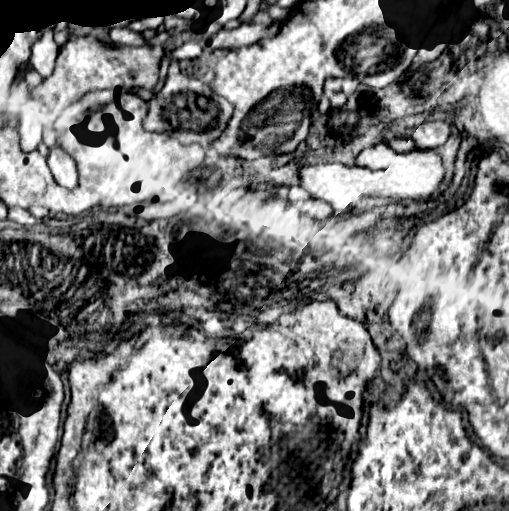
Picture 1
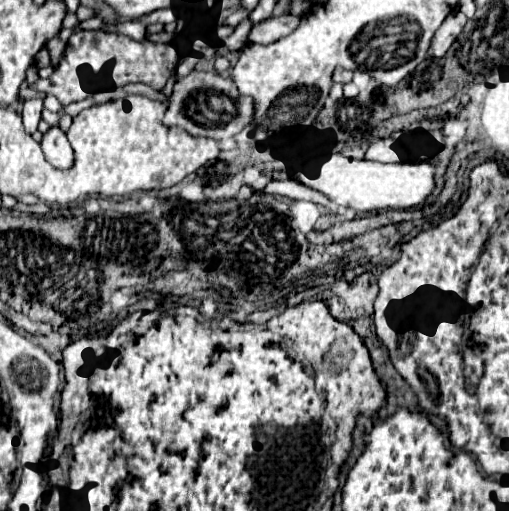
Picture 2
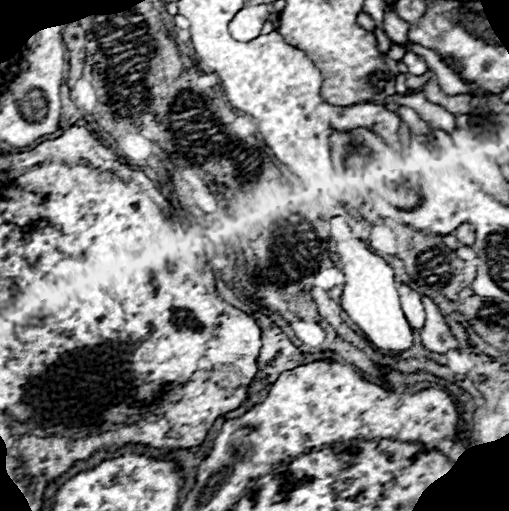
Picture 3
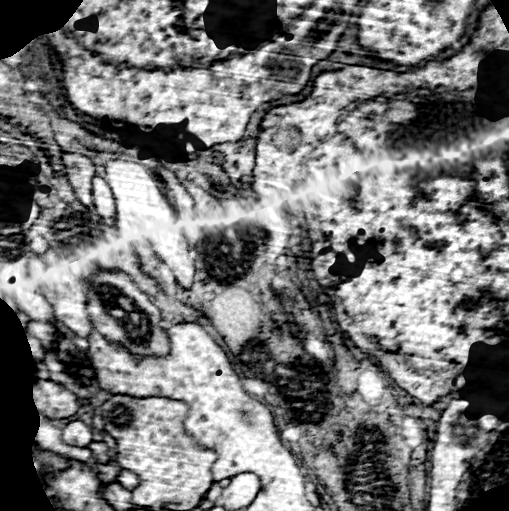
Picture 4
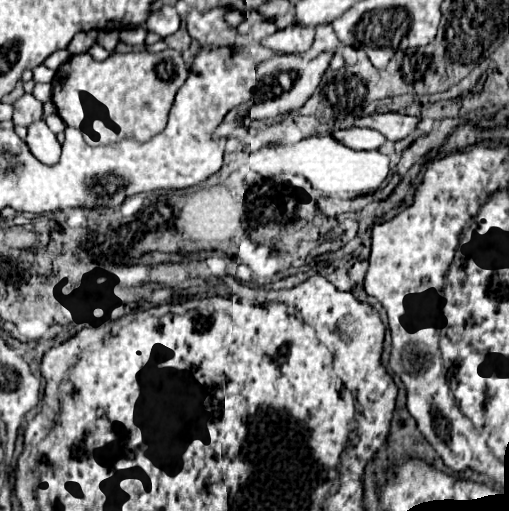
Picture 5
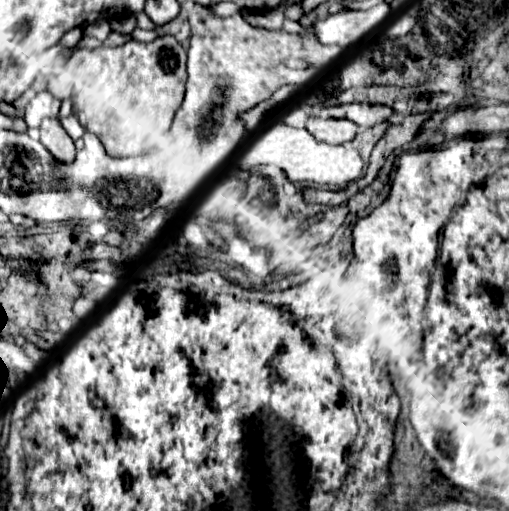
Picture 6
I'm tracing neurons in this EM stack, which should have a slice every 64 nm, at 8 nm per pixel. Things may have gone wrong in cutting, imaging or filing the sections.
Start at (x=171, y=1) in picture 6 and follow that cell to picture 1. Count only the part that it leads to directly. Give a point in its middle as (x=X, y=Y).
(x=149, y=22)

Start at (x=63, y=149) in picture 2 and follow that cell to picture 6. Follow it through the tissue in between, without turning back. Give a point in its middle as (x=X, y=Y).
(x=59, y=143)

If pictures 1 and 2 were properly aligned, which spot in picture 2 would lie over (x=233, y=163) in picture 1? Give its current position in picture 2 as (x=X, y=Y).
(x=246, y=157)

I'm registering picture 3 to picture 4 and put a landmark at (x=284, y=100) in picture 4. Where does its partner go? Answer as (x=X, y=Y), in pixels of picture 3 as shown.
(x=237, y=414)

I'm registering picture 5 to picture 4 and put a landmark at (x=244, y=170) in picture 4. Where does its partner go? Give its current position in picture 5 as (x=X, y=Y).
(x=336, y=279)

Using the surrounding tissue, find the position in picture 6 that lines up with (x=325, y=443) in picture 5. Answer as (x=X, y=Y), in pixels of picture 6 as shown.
(x=323, y=452)

